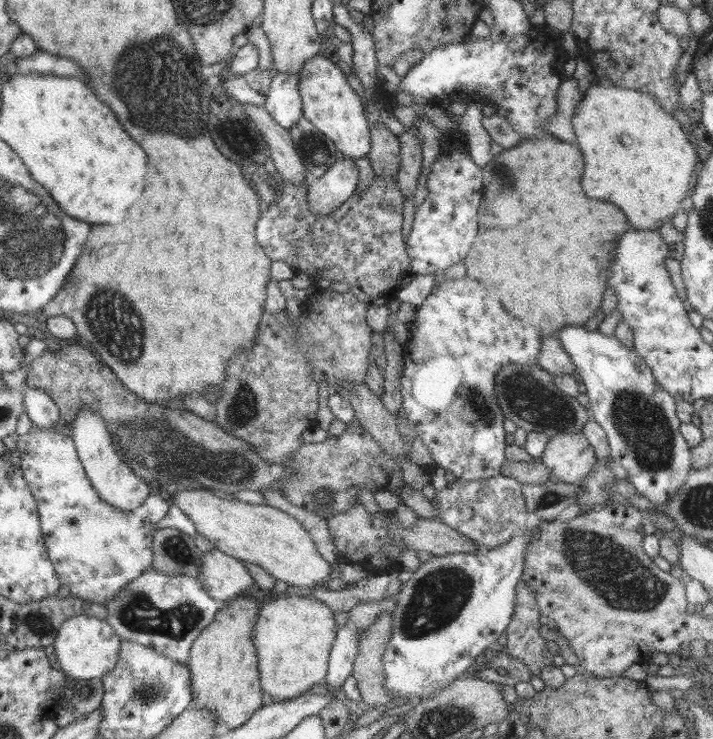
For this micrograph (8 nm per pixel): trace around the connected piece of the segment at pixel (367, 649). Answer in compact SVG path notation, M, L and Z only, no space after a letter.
M381 612L368 628L358 628L359 651L351 675L357 680L361 694L360 704L365 708L372 709L391 702L384 686L383 654L390 642L392 627L392 614Z

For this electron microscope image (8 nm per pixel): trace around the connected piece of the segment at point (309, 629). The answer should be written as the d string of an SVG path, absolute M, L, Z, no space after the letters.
M308 593L275 595L272 601L259 609L259 619L253 630L253 643L256 645L261 689L268 692L271 701L283 701L309 693L313 684L324 682L329 667L329 654L337 633L333 612L328 605L314 600Z

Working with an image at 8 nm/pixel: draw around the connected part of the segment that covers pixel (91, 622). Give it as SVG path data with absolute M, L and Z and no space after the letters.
M71 616L58 629L53 645L61 670L78 680L101 679L115 667L122 638L105 620L93 616Z

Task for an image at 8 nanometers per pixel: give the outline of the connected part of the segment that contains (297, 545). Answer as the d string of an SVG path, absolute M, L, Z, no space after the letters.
M202 488L175 494L170 504L178 507L194 523L197 532L208 538L216 549L238 560L261 566L276 581L287 583L291 590L314 589L318 582L326 583L333 575L332 565L318 552L311 534L278 508L246 504Z

